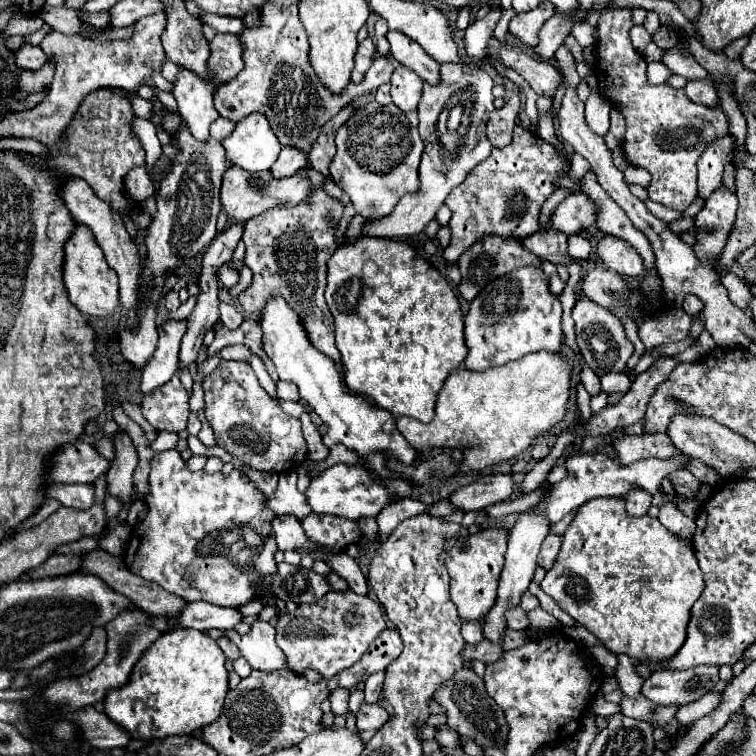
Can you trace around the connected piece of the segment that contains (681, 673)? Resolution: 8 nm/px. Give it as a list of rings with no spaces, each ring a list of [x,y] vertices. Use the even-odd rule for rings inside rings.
[[[694,666],[690,670],[656,670],[642,684],[642,696],[662,706],[684,706],[700,700],[720,682],[718,668]]]

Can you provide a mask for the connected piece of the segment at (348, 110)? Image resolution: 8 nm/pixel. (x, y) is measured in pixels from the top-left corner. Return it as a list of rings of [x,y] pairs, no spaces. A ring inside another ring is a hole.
[[[346,106],[342,108],[342,112],[338,112],[320,132],[318,140],[312,144],[310,152],[308,152],[308,160],[310,160],[310,166],[322,174],[328,174],[328,164],[330,160],[334,158],[334,152],[336,152],[336,144],[334,144],[334,136],[336,136],[336,130],[352,116],[352,106]]]

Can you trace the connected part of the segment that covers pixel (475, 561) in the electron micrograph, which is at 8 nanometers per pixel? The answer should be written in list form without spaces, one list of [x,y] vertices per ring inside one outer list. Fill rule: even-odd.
[[[486,528],[474,536],[456,540],[456,544],[446,554],[446,568],[450,574],[450,598],[454,600],[460,618],[482,622],[488,610],[494,606],[498,578],[504,564],[508,534],[506,530]]]

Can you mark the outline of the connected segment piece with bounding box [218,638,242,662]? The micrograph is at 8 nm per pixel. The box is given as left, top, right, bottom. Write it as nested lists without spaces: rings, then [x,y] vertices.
[[[220,638],[218,640],[218,646],[222,648],[222,652],[226,654],[226,658],[228,658],[228,662],[234,662],[234,660],[238,660],[242,654],[240,654],[240,650],[238,650],[238,646],[234,644],[234,642],[230,642],[228,638]]]

